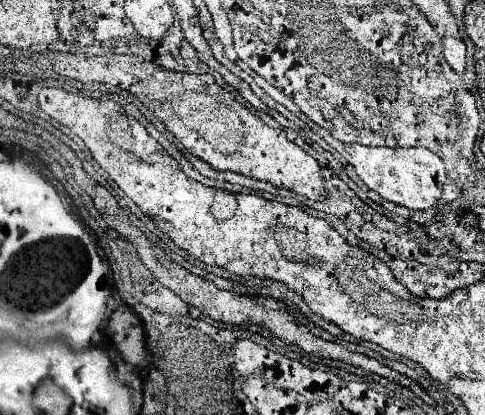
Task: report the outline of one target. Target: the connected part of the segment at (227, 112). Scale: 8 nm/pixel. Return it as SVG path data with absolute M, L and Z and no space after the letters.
M55 55L51 59L51 75L69 77L81 83L107 83L135 95L143 105L151 105L151 113L165 123L181 145L213 165L219 171L237 171L253 179L263 179L275 187L291 189L313 201L323 201L323 177L319 163L289 143L281 129L267 127L257 115L247 111L235 97L221 89L211 75L165 73L151 61L141 61L135 55Z

